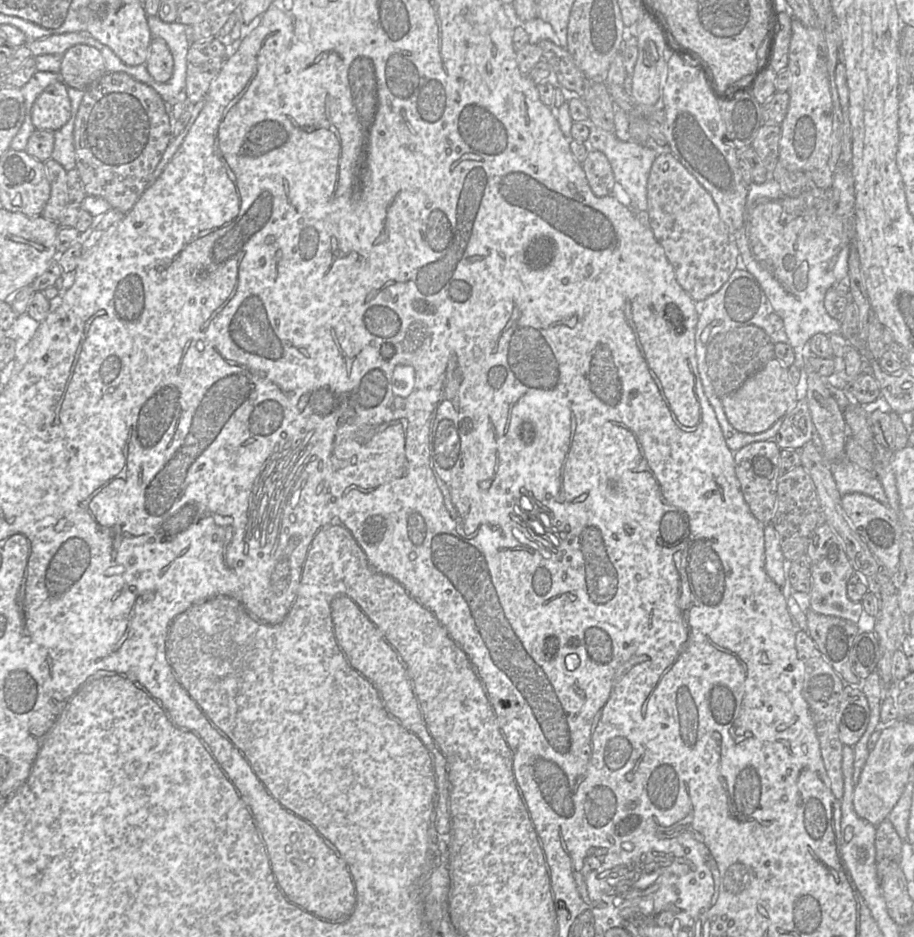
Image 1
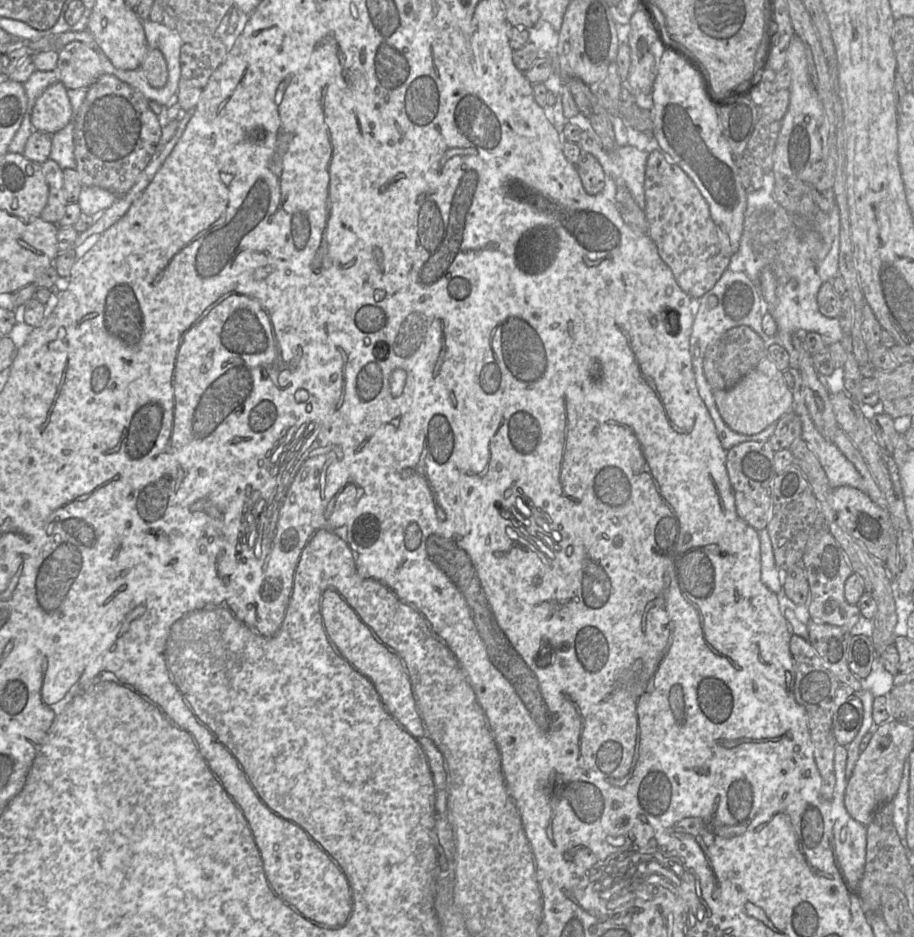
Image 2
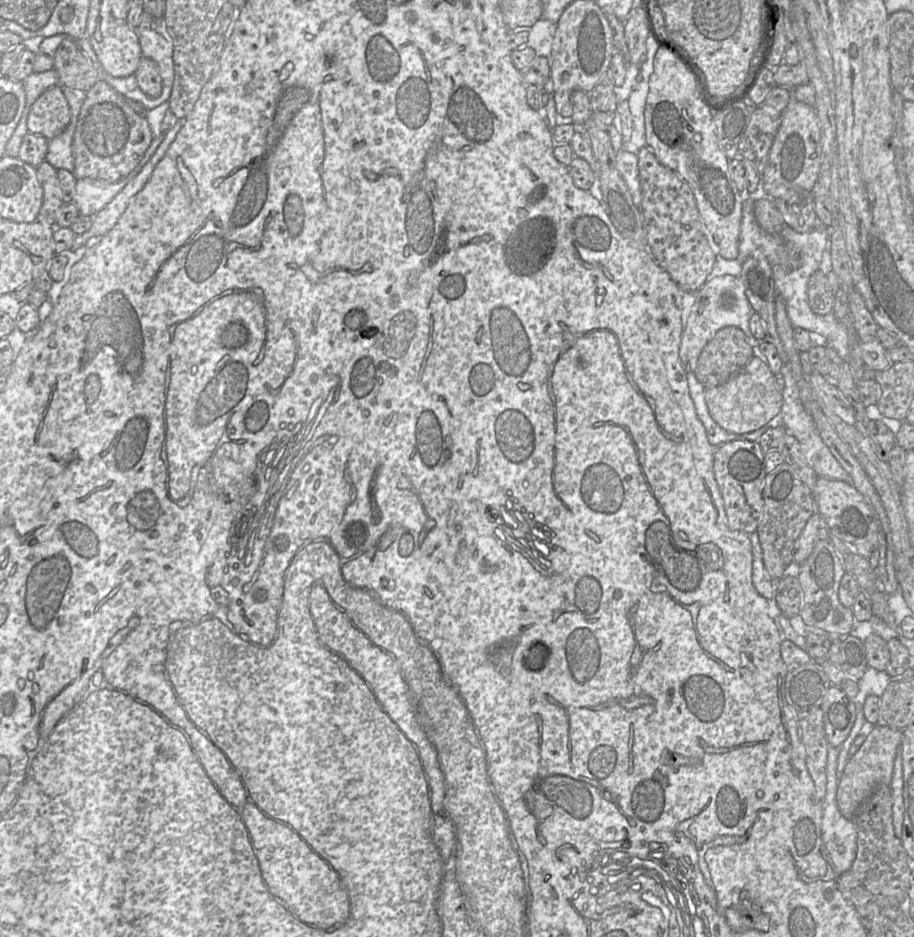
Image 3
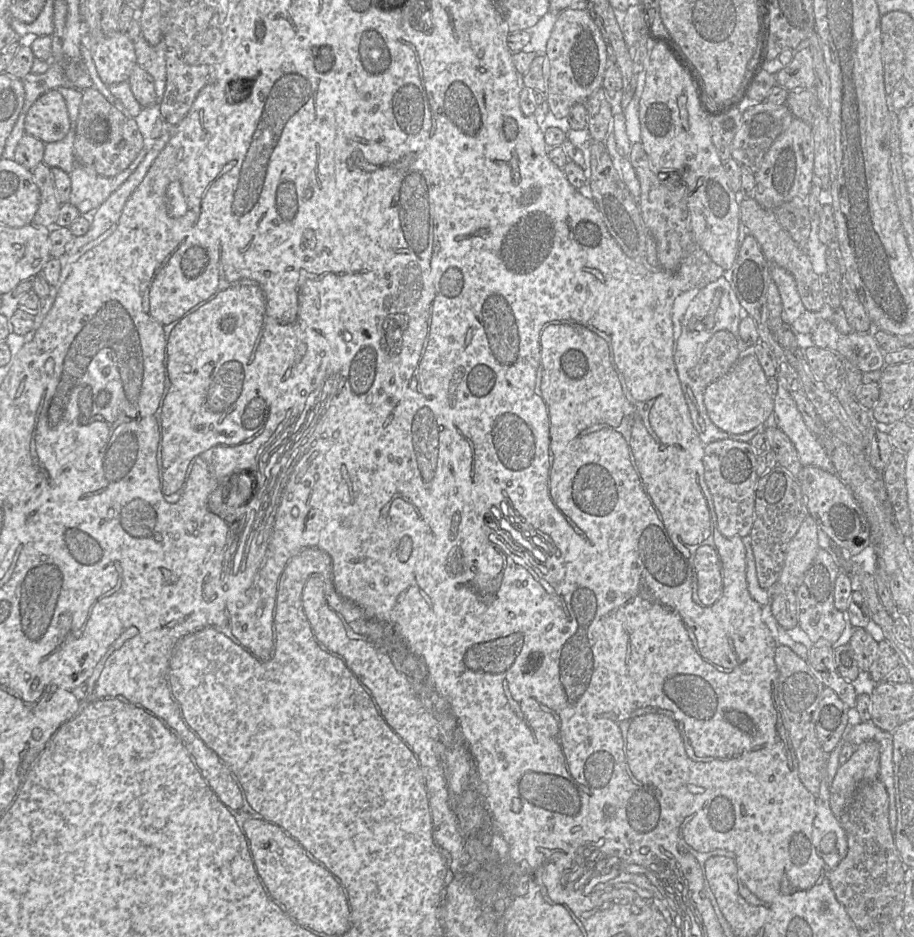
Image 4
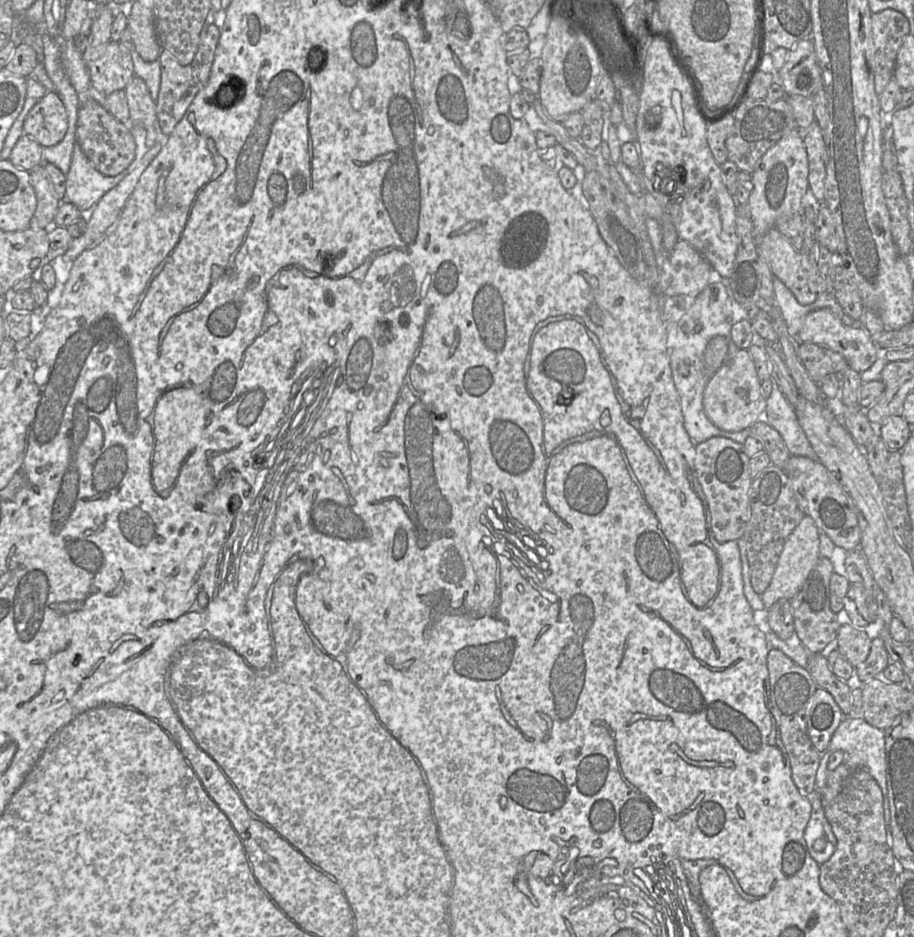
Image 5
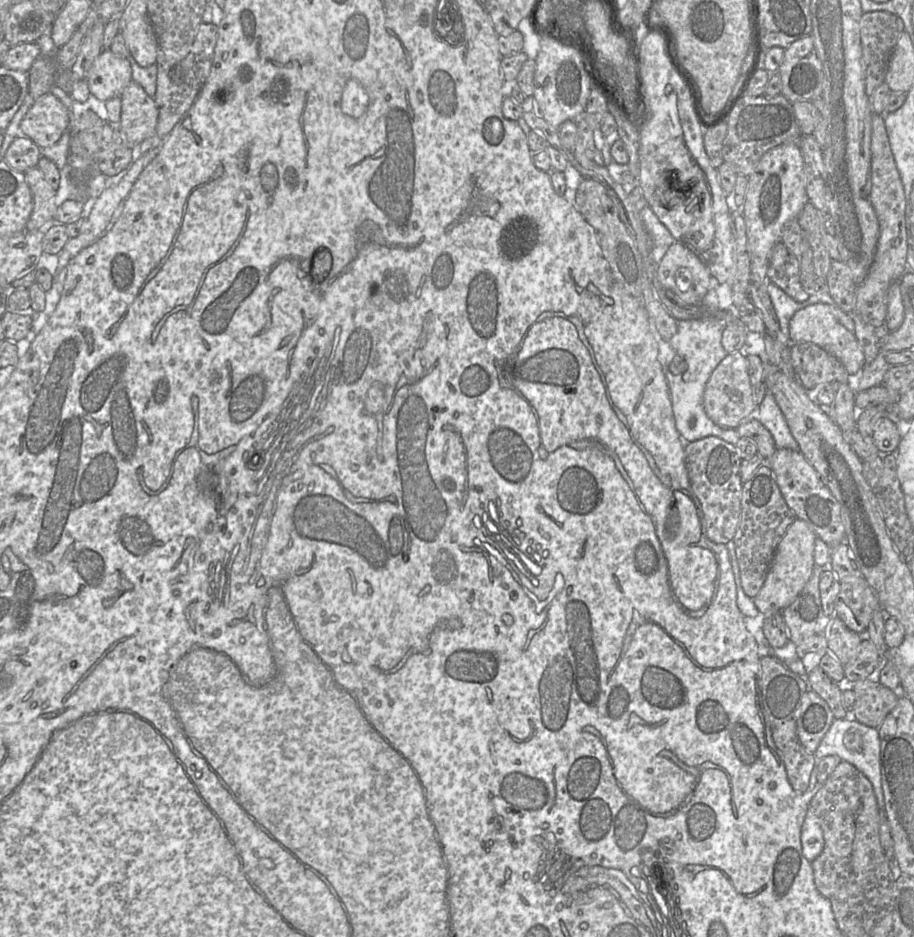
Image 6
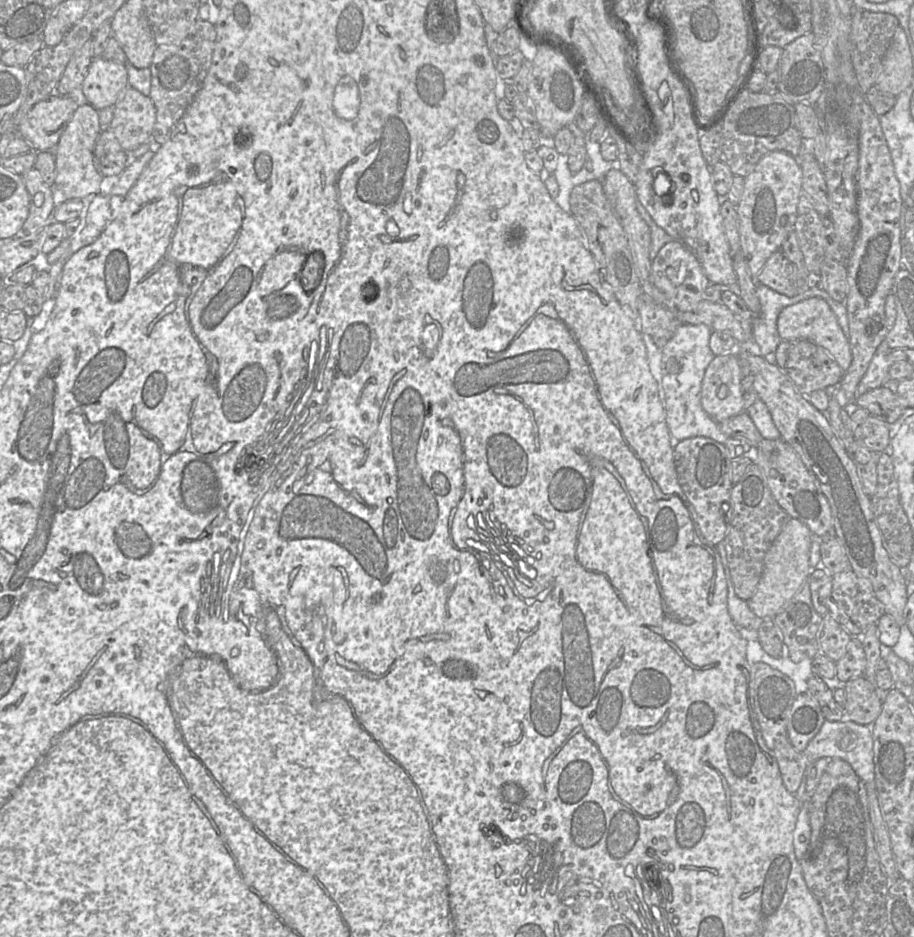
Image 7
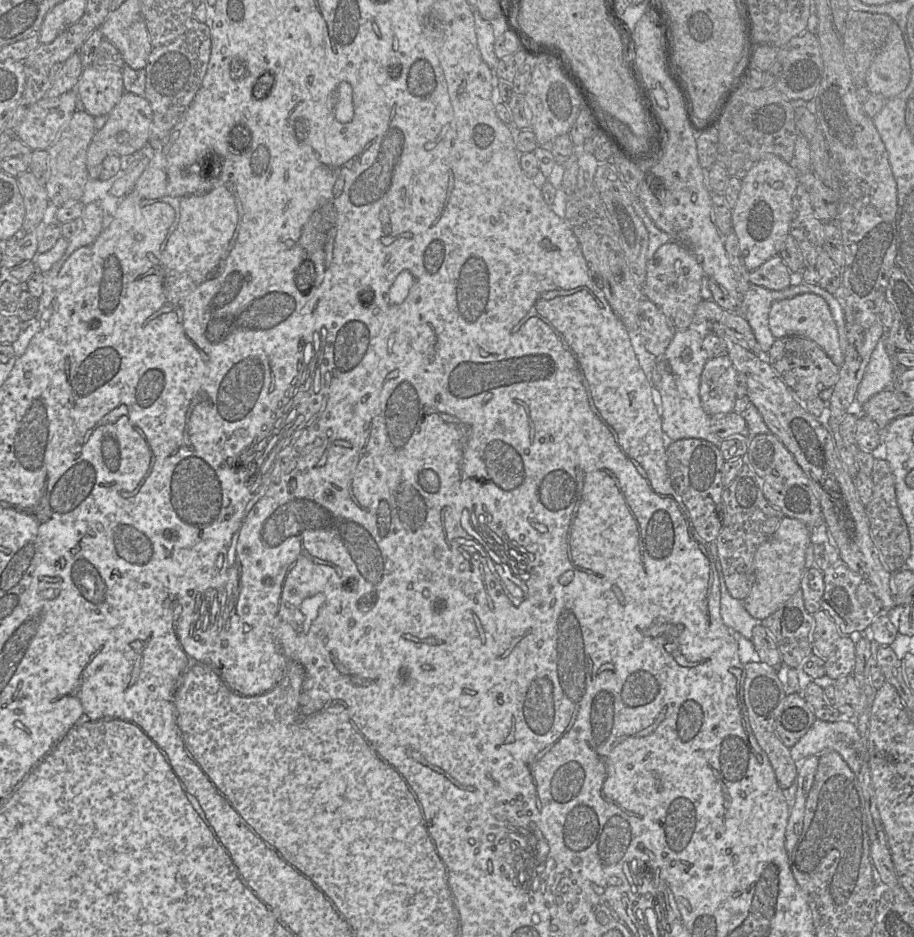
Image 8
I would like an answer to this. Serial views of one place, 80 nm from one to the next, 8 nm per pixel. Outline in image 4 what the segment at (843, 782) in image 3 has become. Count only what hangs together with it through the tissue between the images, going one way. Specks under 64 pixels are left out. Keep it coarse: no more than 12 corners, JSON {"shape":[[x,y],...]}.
{"shape":[[866,740],[829,785],[839,817],[859,783],[879,779],[880,746]]}

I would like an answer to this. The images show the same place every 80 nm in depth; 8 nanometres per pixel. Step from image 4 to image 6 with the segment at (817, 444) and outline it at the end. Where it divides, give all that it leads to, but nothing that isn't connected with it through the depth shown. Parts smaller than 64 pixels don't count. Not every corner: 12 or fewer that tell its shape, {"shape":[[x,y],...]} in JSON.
{"shape":[[771,393],[752,413],[771,433],[777,449],[798,450]]}

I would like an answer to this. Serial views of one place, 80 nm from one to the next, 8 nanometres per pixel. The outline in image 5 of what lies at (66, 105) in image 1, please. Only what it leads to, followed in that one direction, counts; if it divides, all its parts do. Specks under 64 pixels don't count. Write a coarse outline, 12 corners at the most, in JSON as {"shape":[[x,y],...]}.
{"shape":[[47,92],[28,112],[23,132],[42,147],[68,128],[64,103]]}

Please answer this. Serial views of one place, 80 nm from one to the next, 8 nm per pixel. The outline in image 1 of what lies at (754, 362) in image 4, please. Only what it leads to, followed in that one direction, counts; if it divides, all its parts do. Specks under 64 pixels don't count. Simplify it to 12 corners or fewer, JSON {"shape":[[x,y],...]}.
{"shape":[[768,361],[721,398],[730,425],[759,434],[798,400],[788,367]]}

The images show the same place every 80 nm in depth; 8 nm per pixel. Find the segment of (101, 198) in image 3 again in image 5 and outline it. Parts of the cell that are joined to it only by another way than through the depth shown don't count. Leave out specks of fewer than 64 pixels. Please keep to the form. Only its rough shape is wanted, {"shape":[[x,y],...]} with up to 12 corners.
{"shape":[[76,142],[63,201],[80,211],[131,173],[134,160],[116,176],[95,169]]}

